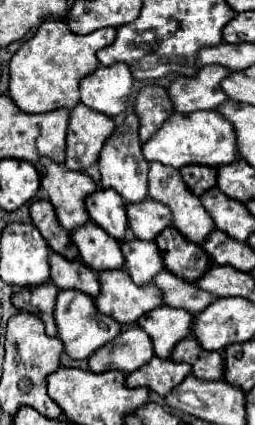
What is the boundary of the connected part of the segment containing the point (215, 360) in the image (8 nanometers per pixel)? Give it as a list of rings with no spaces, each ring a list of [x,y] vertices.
[[[193,337],[181,339],[181,343],[177,343],[171,361],[189,363],[197,379],[223,379],[223,355],[217,351],[205,351]]]

